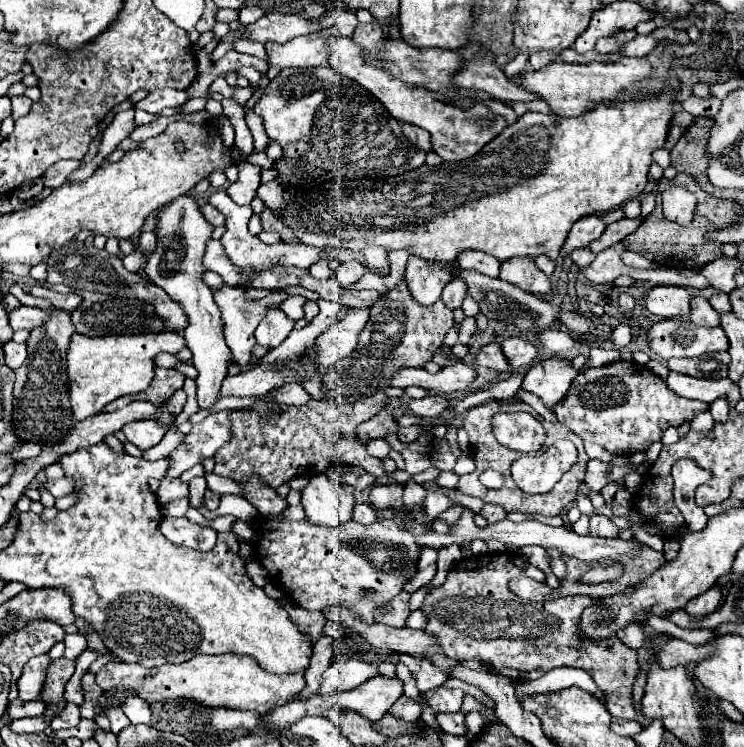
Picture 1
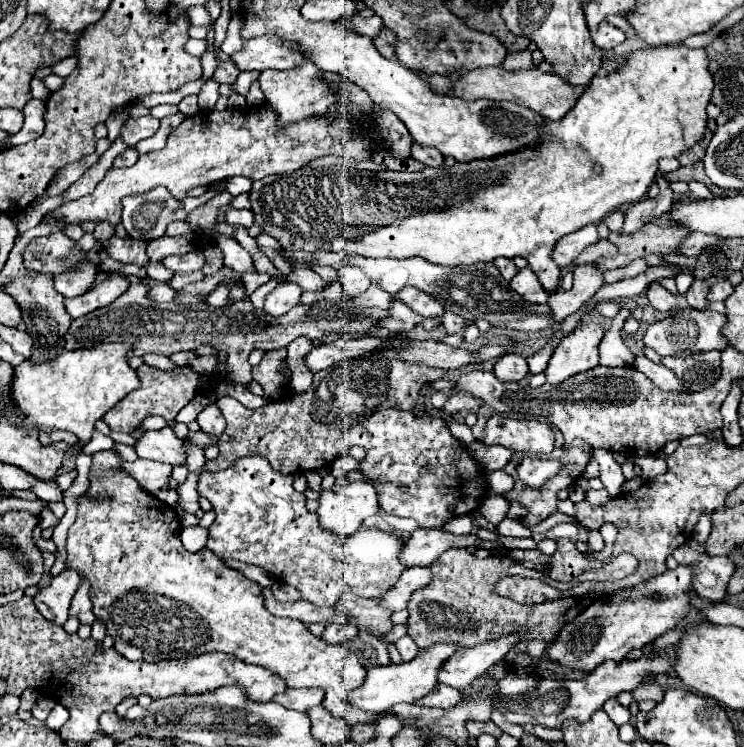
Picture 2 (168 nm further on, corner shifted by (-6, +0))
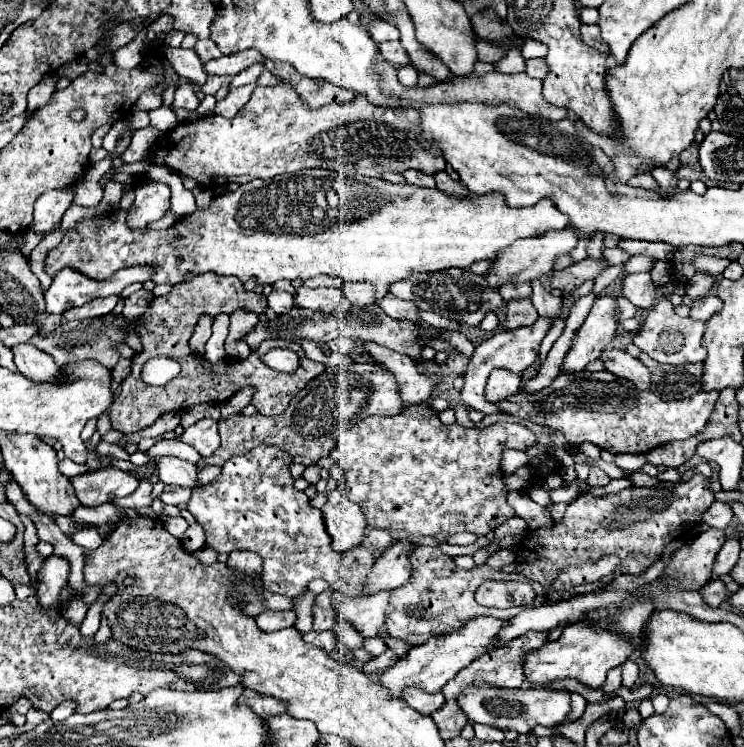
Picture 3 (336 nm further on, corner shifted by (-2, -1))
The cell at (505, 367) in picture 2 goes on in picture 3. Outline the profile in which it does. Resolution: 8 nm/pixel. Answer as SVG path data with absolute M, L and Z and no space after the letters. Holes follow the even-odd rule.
M494 369L488 377L486 399L494 403L508 395L514 395L520 391L520 383L522 383L522 373L510 373L510 369Z

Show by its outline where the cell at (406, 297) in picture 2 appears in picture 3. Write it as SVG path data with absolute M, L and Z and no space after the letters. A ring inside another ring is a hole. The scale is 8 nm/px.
M388 293L380 301L382 311L392 319L408 319L408 321L420 321L420 309L412 301L402 301L400 297L394 297Z

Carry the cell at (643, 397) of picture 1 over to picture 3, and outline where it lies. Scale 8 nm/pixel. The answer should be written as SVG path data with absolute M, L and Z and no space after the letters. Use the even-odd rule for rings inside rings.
M560 373L550 387L538 393L518 391L496 403L506 415L520 417L538 425L548 425L566 435L572 445L590 441L608 453L648 453L658 445L696 437L718 401L720 391L698 391L688 399L664 401L650 391L638 389L632 381L614 377L614 373Z

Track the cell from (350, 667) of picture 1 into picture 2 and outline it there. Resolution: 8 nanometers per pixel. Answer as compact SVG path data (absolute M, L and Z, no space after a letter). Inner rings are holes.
M298 688L298 690L286 690L282 694L276 694L272 702L282 704L284 708L306 712L312 706L318 706L322 702L322 692L318 688Z

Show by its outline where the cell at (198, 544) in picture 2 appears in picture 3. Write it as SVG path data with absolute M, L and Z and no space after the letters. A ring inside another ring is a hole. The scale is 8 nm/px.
M190 525L184 539L182 539L182 545L186 551L198 551L204 547L204 529L200 525Z

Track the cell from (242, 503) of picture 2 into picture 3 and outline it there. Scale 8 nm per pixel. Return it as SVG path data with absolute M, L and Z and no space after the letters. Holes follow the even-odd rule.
M260 445L242 457L232 457L224 463L222 473L208 485L192 491L192 499L188 501L188 511L196 517L196 521L206 531L206 547L218 553L230 553L234 549L254 551L262 557L262 583L268 591L280 593L286 597L300 595L312 579L324 579L334 591L356 597L362 595L362 585L370 575L374 565L374 555L370 549L358 545L358 549L350 549L346 553L336 553L330 541L330 535L324 529L322 513L310 505L306 493L294 489L294 479L290 475L292 457L282 453L278 447Z

